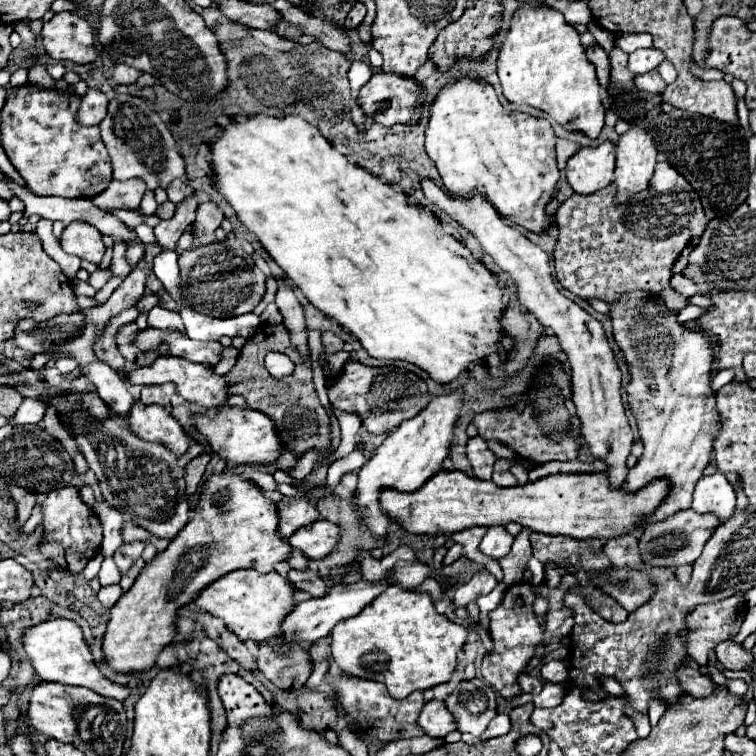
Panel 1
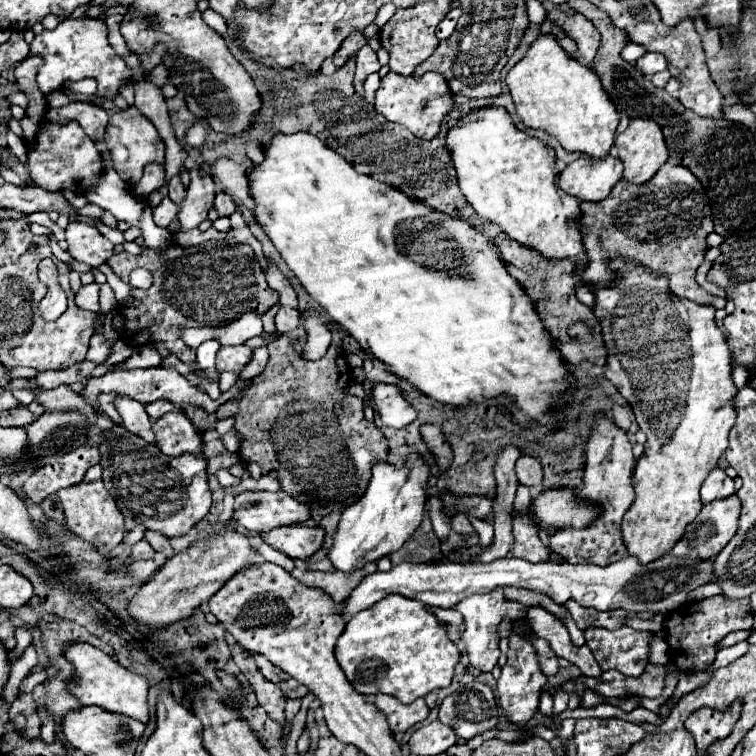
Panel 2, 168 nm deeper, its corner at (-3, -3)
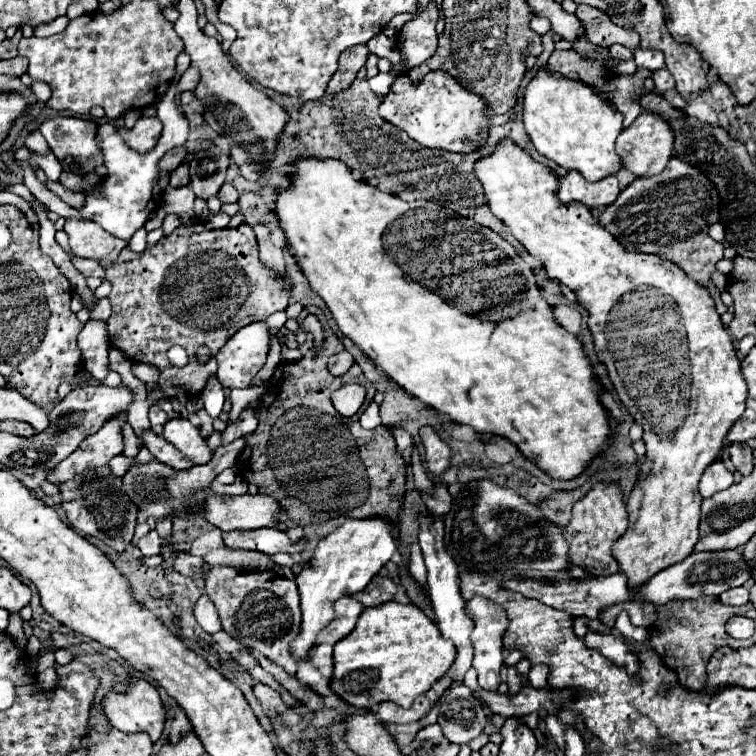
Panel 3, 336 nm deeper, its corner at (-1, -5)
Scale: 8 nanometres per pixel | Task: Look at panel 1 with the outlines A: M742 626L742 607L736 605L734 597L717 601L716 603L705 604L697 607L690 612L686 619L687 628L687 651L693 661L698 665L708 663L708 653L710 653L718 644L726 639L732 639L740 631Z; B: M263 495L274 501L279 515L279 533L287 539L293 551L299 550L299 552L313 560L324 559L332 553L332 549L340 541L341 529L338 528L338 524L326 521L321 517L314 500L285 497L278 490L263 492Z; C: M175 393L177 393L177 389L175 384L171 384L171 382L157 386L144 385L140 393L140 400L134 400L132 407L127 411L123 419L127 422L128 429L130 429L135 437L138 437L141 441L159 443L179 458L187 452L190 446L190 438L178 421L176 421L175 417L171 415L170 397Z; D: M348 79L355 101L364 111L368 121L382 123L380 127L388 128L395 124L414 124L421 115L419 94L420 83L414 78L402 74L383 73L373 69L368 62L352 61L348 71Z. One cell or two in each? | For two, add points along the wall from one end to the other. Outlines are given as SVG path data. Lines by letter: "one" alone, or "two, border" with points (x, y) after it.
A: one
B: two, border (321, 518), (301, 526), (287, 539)
C: two, border (139, 401), (141, 400), (146, 404), (156, 403), (169, 409)
D: two, border (375, 70), (368, 80), (354, 93)

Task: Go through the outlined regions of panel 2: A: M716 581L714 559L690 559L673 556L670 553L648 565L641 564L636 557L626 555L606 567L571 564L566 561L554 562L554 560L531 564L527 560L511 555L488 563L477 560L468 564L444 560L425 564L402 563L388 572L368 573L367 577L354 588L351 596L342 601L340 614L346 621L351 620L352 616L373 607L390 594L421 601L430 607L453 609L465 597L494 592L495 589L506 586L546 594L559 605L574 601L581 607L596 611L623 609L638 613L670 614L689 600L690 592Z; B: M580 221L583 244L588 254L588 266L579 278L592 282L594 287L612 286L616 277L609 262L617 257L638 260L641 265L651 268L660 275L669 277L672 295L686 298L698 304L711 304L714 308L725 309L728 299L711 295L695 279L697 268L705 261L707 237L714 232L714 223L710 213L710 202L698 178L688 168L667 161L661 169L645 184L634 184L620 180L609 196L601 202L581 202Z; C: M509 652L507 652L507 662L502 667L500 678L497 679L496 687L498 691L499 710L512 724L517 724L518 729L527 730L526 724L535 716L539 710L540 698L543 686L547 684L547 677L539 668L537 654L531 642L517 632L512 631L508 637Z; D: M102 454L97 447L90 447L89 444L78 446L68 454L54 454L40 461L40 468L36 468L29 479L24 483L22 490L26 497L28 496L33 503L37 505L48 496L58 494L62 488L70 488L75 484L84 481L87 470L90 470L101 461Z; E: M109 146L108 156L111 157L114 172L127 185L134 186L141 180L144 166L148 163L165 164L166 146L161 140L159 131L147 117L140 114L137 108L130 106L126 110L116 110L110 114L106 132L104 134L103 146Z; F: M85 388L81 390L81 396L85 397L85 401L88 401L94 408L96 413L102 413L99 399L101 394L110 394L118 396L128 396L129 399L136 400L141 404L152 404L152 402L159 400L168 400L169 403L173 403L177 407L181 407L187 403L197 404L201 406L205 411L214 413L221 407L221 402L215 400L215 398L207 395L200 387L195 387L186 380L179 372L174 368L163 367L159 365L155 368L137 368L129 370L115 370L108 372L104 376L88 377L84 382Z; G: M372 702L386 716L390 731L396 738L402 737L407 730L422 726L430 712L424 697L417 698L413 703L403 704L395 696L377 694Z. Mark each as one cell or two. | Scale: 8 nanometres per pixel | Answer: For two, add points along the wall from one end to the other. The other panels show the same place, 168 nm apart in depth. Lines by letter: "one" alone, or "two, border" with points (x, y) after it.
A: one
B: one
C: one
D: one
E: one
F: one
G: one

